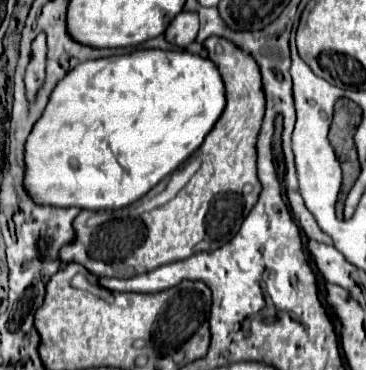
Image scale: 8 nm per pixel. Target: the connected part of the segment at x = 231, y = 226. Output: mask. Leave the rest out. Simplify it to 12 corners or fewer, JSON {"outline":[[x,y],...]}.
{"outline":[[212,36],[226,108],[172,200],[82,210],[62,264],[132,278],[219,248],[260,194],[254,58]]}

